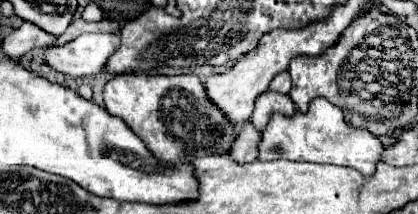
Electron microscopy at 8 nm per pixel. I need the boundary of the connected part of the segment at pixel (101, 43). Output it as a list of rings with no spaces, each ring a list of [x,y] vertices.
[[[82,33],[62,47],[50,47],[44,59],[70,77],[96,77],[118,47],[120,37],[114,33]]]

